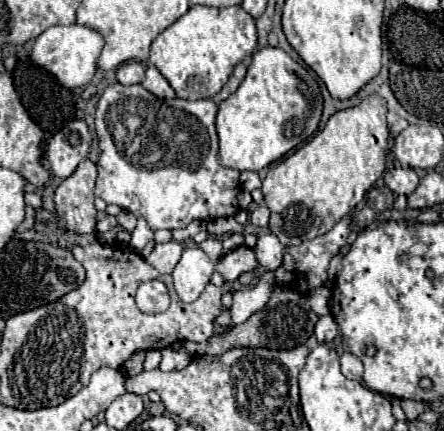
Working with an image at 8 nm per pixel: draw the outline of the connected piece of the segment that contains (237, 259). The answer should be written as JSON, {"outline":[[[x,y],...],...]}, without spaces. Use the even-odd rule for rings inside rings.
{"outline":[[[238,247],[234,249],[232,253],[224,255],[220,261],[218,261],[218,271],[224,275],[224,279],[228,283],[236,281],[240,277],[242,271],[256,271],[258,269],[258,261],[254,259],[254,253],[252,249],[248,247]]]}

